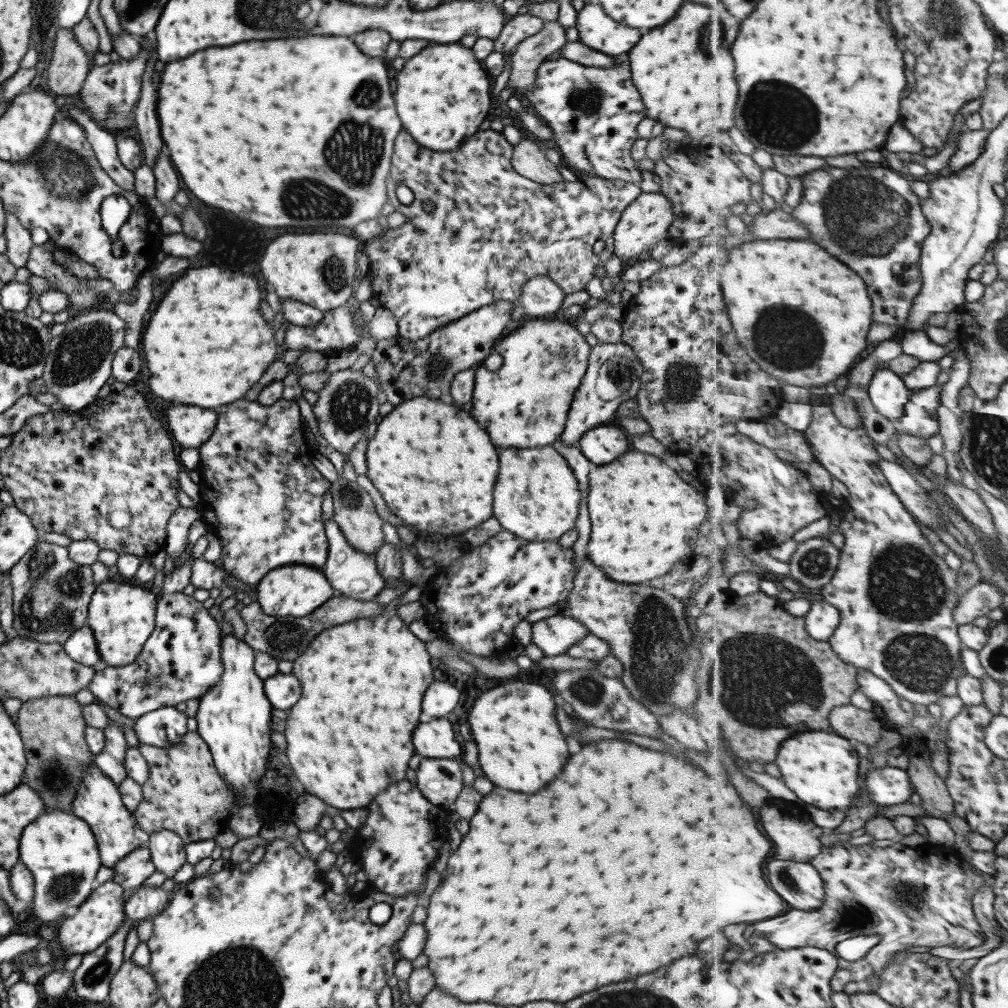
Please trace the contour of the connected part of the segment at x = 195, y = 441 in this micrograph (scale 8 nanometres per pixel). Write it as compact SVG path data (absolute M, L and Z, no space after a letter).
M171 404L165 411L167 430L174 445L180 448L200 447L213 432L217 415L211 410L195 408L195 406L175 406Z

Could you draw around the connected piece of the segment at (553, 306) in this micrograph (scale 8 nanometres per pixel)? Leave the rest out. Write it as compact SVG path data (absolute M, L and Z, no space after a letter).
M532 276L520 288L517 303L528 318L560 310L564 292L549 277Z

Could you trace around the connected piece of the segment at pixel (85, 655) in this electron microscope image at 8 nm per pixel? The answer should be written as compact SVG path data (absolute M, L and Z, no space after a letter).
M86 625L75 629L62 644L65 654L79 664L100 668L103 662L97 654L95 639L91 629Z

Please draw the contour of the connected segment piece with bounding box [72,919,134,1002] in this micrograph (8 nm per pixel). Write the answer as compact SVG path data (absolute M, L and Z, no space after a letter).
M123 919L111 938L82 956L80 964L72 971L72 987L81 999L88 1002L107 1000L111 977L122 963L125 934L133 925L132 920Z

